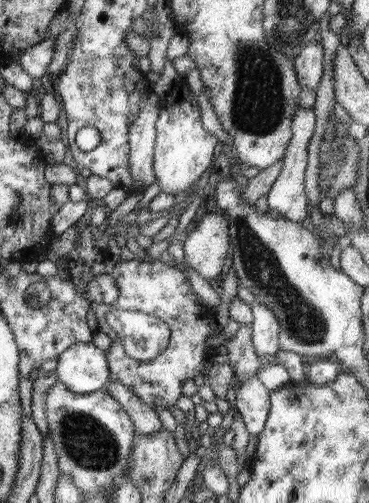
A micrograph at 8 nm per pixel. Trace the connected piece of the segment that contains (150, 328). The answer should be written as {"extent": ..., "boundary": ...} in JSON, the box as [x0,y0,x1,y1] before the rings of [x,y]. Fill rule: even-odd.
{"extent":[107,305,171,361],"boundary":[[[108,305],[107,324],[117,333],[126,354],[137,361],[150,361],[166,352],[171,330],[162,319],[140,311],[116,309]]]}

